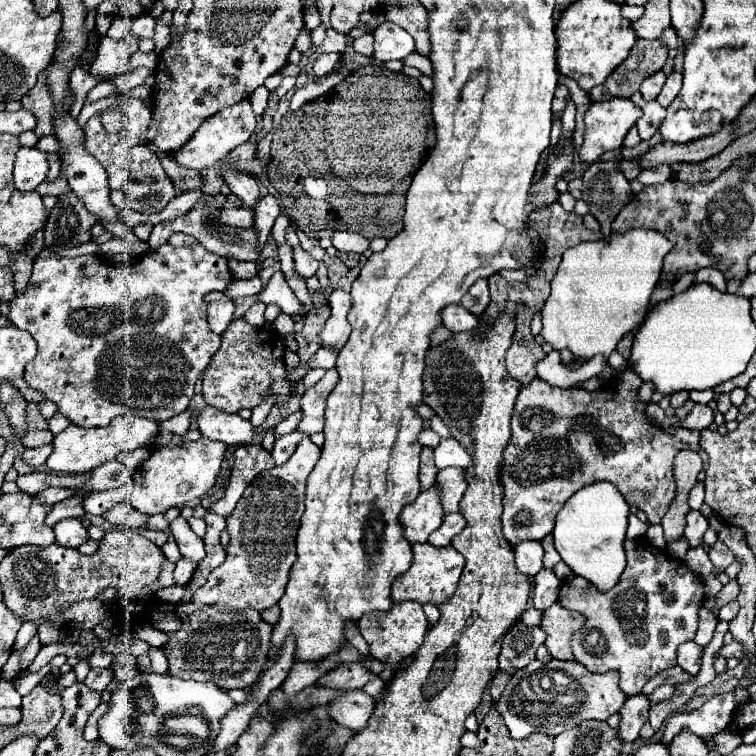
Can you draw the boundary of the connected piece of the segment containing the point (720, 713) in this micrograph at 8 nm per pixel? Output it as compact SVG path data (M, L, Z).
M721 694L711 698L709 702L705 702L701 708L693 712L675 714L665 726L663 744L667 744L677 732L681 732L681 728L689 728L701 738L715 736L727 728L727 722L731 722L733 710L735 710L735 702L731 694Z

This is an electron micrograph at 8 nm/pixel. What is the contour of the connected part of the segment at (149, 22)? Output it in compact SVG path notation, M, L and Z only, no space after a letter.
M149 14L137 16L133 18L133 32L141 38L153 38L153 28L155 28L155 20Z

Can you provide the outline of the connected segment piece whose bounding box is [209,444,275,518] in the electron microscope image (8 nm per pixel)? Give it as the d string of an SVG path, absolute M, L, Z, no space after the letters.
M259 444L239 446L235 450L235 464L231 470L229 486L225 488L227 492L219 502L213 502L209 510L227 518L235 510L235 504L239 502L239 498L241 498L243 490L249 486L249 482L271 466L275 466L275 462L273 462L271 454L263 450L263 446L259 446Z

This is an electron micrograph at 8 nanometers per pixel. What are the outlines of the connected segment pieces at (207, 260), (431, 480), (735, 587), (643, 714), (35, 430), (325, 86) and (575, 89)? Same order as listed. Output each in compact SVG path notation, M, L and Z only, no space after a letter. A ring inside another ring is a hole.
M163 244L161 248L149 252L147 256L137 258L135 264L133 262L109 264L109 262L103 262L95 254L93 256L77 256L77 258L59 258L51 248L45 246L33 260L33 274L31 274L29 284L25 286L23 294L9 300L9 320L17 328L29 332L37 342L37 356L26 365L24 380L28 386L39 390L45 396L45 400L53 400L65 418L69 418L73 424L83 426L83 428L107 426L115 416L121 416L121 414L139 414L139 416L151 418L155 422L169 420L169 418L177 416L179 412L187 410L189 400L193 398L193 386L195 386L197 378L209 366L213 354L221 346L221 336L211 332L211 328L207 324L207 302L203 300L203 296L209 292L215 292L215 290L223 292L231 280L233 280L233 276L229 272L227 260L207 252L199 244L181 246L181 248Z
M423 448L421 450L421 470L419 470L419 478L421 478L421 490L429 490L435 484L435 476L437 476L437 466L433 462L433 450L431 448Z
M731 580L729 584L725 584L723 588L721 588L721 592L715 596L715 606L713 606L713 614L719 614L719 608L721 608L721 604L727 604L727 602L731 602L731 600L735 600L737 598L737 594L739 594L739 584L735 582L735 580Z
M645 694L639 696L629 696L627 702L623 704L621 714L621 724L619 724L619 736L625 742L633 742L639 738L639 730L647 722L649 714L649 698Z
M29 402L27 412L29 412L29 422L27 422L27 434L23 438L23 446L25 448L37 448L43 444L51 444L55 436L51 434L47 420L41 416L39 406Z
M339 70L339 72L331 74L331 76L319 78L319 80L315 80L315 82L309 82L307 86L303 86L303 88L295 90L295 94L293 94L291 102L289 102L289 110L297 110L297 108L305 106L307 102L315 100L317 96L323 96L331 86L339 84L341 80L343 80L343 74L341 74L341 70ZM337 76L339 76L339 78L337 78Z
M558 72L558 82L568 87L571 92L571 99L579 106L584 104L590 104L592 102L590 94L581 90L577 82L567 76L564 76Z

